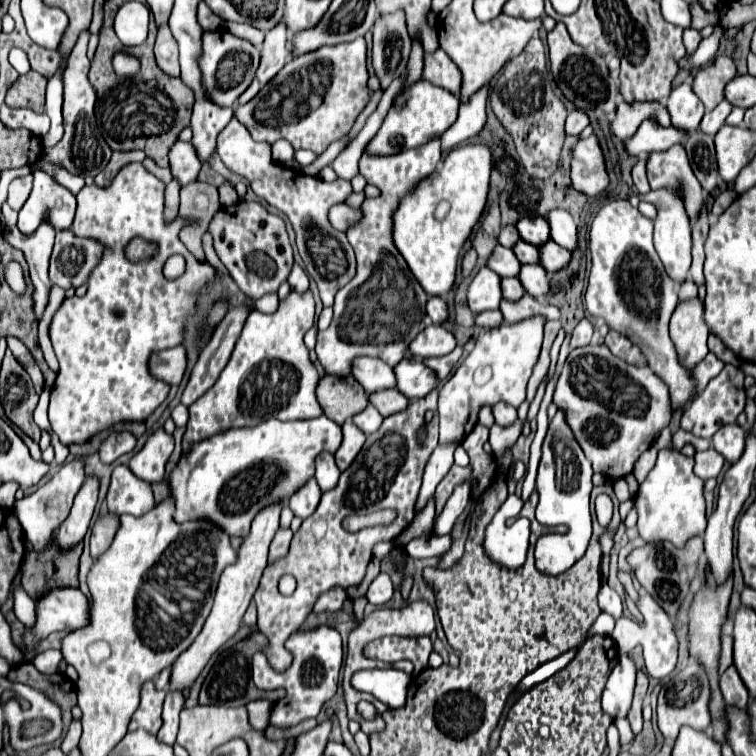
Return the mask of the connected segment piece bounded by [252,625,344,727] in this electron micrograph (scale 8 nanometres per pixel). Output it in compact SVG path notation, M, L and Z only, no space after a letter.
M326 625L308 633L294 633L286 641L286 649L294 657L292 665L286 671L272 669L272 665L268 665L268 659L258 653L254 655L252 661L252 679L258 689L280 689L280 687L286 689L286 697L274 705L270 717L270 725L278 725L278 727L290 727L308 717L316 717L322 705L336 695L340 685L340 669L344 661L342 637L336 629Z

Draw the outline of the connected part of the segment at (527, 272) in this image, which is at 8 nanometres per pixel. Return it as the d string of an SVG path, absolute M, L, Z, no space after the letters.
M522 265L518 279L522 281L526 293L530 293L532 297L544 301L546 295L552 291L552 283L550 277L546 273L546 269L542 269L542 265Z

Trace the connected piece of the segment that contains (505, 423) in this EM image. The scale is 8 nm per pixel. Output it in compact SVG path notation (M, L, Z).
M498 403L498 405L494 405L492 411L494 411L494 417L496 417L496 423L502 425L502 427L510 427L510 425L518 419L518 411L516 411L516 407L506 405L506 403Z

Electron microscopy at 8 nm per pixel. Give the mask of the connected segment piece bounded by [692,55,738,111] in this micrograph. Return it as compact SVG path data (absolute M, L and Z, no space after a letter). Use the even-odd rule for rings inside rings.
M718 55L714 59L714 63L696 71L692 89L704 103L706 111L712 111L724 99L724 85L726 85L726 81L732 81L734 77L738 77L736 65L726 55L722 55L722 57Z

